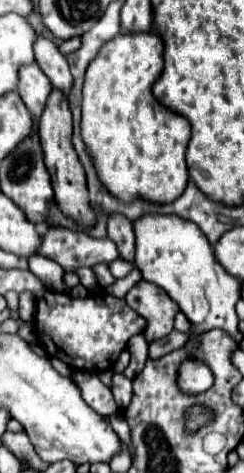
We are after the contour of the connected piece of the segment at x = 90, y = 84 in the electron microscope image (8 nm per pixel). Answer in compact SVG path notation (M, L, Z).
M153 29L147 33L119 33L99 49L99 57L91 61L85 73L81 137L95 161L101 183L123 201L145 197L155 203L171 203L189 183L185 147L189 143L191 123L183 119L183 115L161 105L153 95L153 85L163 69L163 49L163 37Z

